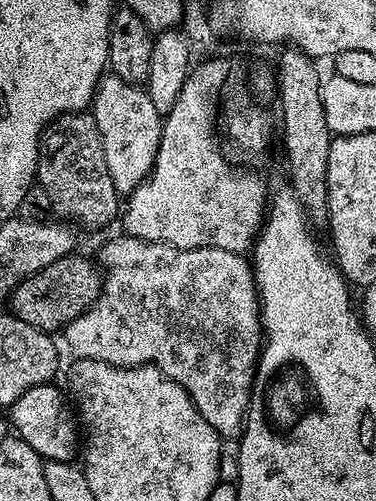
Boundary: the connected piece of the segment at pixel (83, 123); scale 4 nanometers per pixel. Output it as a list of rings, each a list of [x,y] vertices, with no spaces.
[[[93,113],[61,114],[46,127],[38,148],[36,182],[44,188],[44,192],[48,192],[48,200],[52,200],[54,214],[75,227],[87,226],[88,229],[94,230],[97,226],[106,226],[113,218],[115,221],[119,217],[120,195],[112,184],[108,160],[104,160],[104,144]]]

